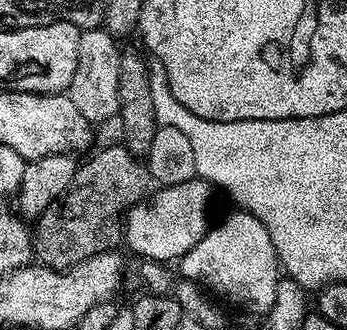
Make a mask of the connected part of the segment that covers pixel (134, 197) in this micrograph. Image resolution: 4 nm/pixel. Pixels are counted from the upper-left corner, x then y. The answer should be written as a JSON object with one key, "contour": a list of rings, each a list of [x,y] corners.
{"contour":[[[121,143],[111,148],[98,148],[91,160],[82,160],[70,183],[71,188],[36,221],[33,229],[34,255],[47,268],[69,270],[101,252],[117,249],[124,240],[124,221],[133,204],[147,195],[152,181],[150,172],[139,157],[130,153]]]}

